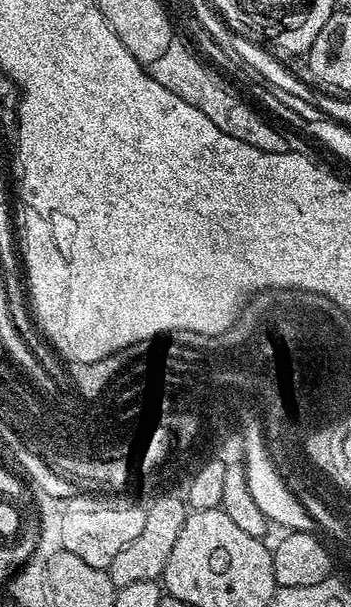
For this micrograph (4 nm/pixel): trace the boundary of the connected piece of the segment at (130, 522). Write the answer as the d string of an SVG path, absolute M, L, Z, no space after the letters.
M77 495L63 502L64 510L60 513L60 545L70 555L78 555L82 563L90 563L90 567L107 569L108 565L126 547L142 532L142 526L146 523L146 508L143 504L135 505L132 501L123 501L120 497L84 497Z

